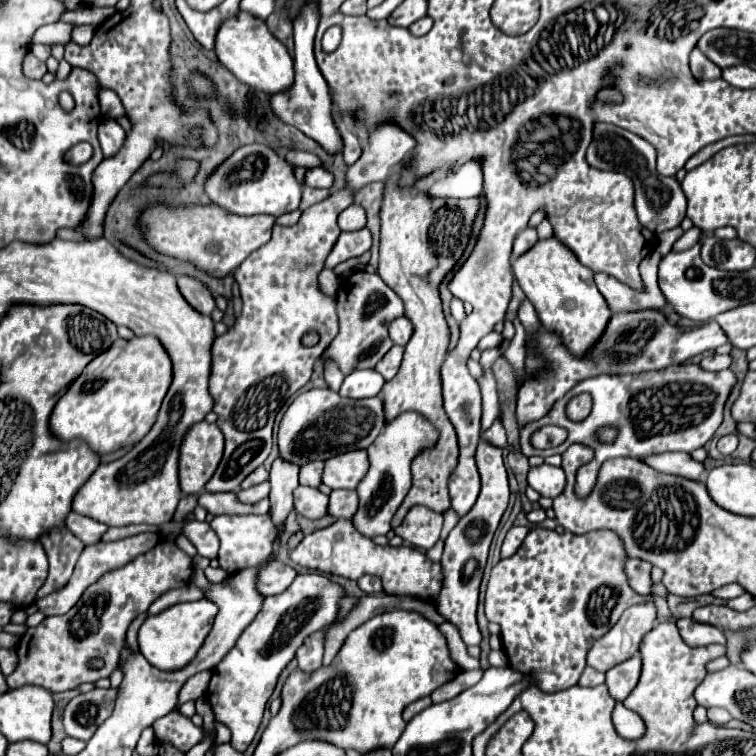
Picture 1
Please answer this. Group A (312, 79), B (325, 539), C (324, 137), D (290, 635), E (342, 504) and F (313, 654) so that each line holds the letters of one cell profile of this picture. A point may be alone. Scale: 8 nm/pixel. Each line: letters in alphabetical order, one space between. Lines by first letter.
A C
B
D
E
F

